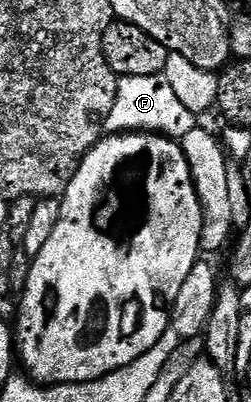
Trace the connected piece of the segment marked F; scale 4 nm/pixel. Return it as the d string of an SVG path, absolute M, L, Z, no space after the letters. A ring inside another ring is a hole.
M163 75L122 76L116 82L114 110L110 110L110 118L106 118L104 126L112 134L159 134L169 138L181 138L198 127L198 116L197 113L186 110L182 102L178 102L178 97L174 95L170 82L166 82Z

